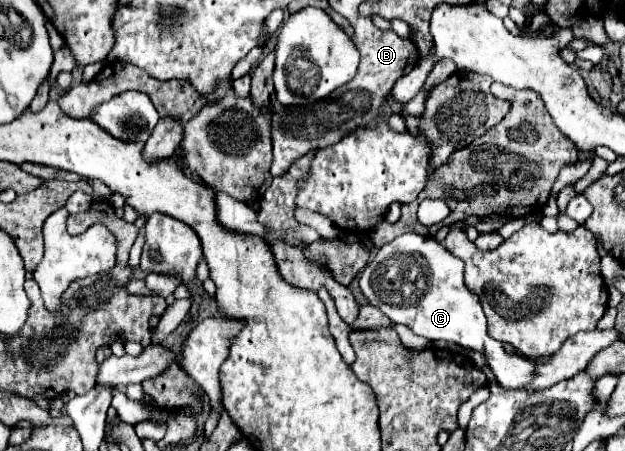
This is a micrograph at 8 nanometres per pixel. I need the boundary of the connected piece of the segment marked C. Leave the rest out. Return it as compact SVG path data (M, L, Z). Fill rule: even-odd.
M404 233L378 249L378 253L362 271L360 289L370 305L378 307L394 323L408 325L416 335L422 335L428 341L454 341L462 347L484 353L492 373L504 389L522 389L534 379L540 363L516 353L506 353L502 343L486 333L486 317L482 305L464 285L464 263L448 253L434 237ZM410 277L424 277L426 281L426 291L412 305Z

